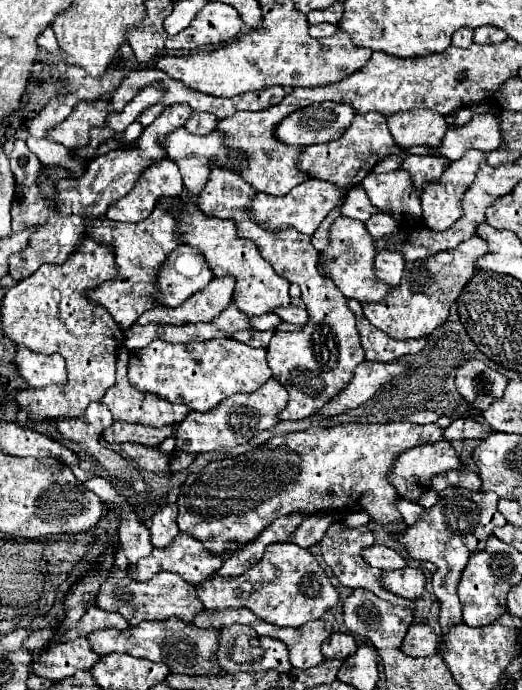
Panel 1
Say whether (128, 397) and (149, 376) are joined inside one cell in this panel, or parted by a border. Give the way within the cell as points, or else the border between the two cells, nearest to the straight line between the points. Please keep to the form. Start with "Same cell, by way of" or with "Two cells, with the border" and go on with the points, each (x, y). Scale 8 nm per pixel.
Two cells, with the border (130, 351), (128, 377), (133, 388), (141, 392), (156, 394), (172, 403), (184, 404), (190, 410)

